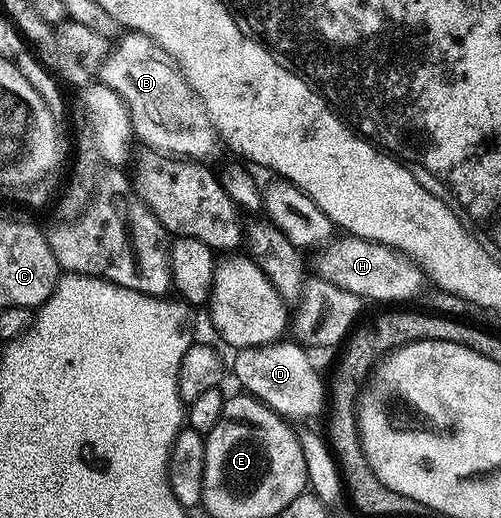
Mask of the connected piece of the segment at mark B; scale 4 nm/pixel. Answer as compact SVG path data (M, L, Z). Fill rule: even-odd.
M124 32L119 35L119 42L120 46L113 45L104 57L98 78L106 88L118 92L128 105L135 137L164 156L207 159L207 154L218 146L218 135L202 100L196 90L190 88L175 62L166 57L148 34Z

